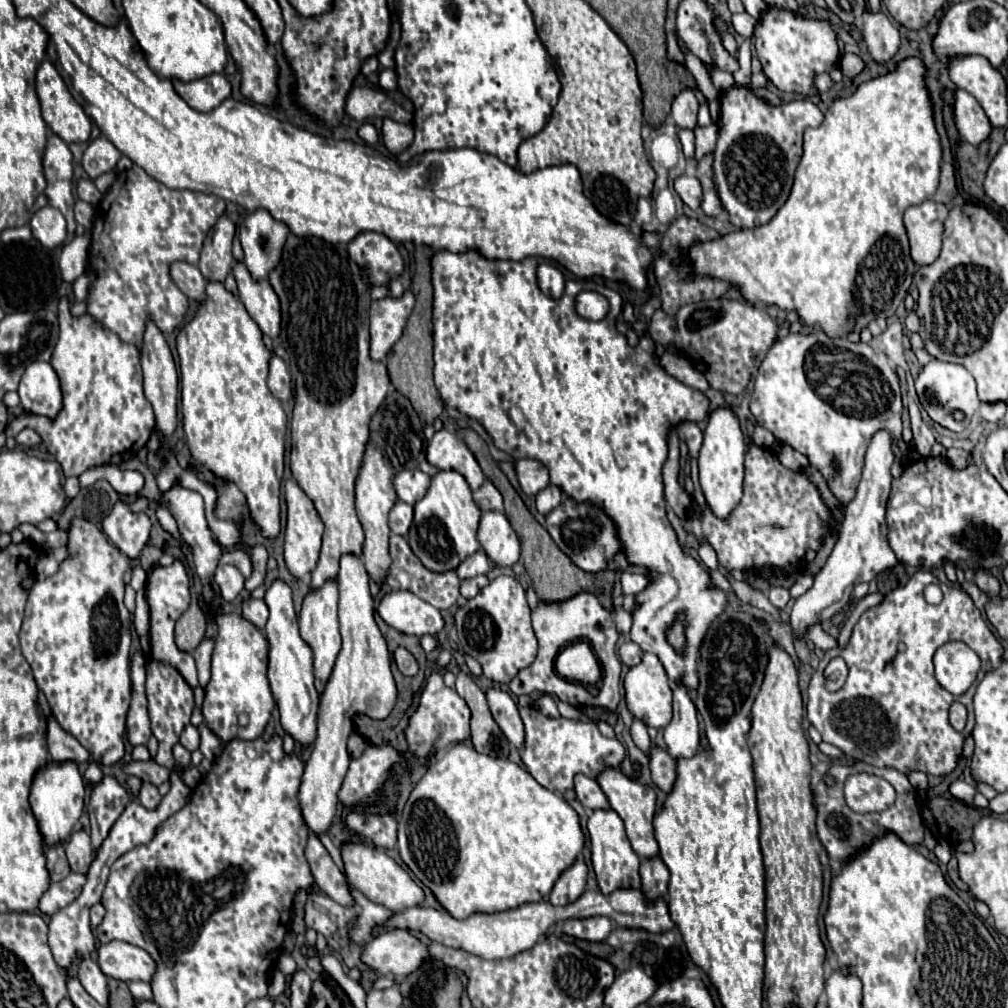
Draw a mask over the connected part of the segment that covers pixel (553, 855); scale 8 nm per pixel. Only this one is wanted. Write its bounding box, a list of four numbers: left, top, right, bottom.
[398,743,584,917]

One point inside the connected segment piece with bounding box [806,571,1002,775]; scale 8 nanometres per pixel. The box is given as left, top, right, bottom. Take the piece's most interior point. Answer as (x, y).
(891, 712)

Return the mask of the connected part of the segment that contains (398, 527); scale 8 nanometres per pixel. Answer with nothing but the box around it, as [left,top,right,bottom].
[390,501,414,535]

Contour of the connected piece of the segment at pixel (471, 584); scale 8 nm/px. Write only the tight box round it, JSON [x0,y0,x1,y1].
[460,575,488,599]

